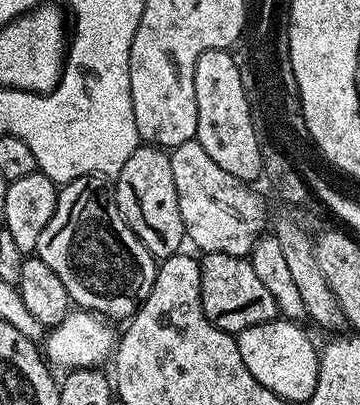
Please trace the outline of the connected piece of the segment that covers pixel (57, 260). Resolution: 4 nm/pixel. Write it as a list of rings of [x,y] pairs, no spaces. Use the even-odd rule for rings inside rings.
[[[98,175],[78,177],[59,189],[57,207],[53,211],[53,219],[49,219],[45,231],[41,231],[37,255],[53,267],[53,272],[60,277],[61,283],[65,283],[65,291],[69,291],[72,302],[80,310],[98,313],[100,317],[119,323],[135,316],[136,309],[149,295],[155,282],[156,258],[125,223],[115,202],[112,186]]]

